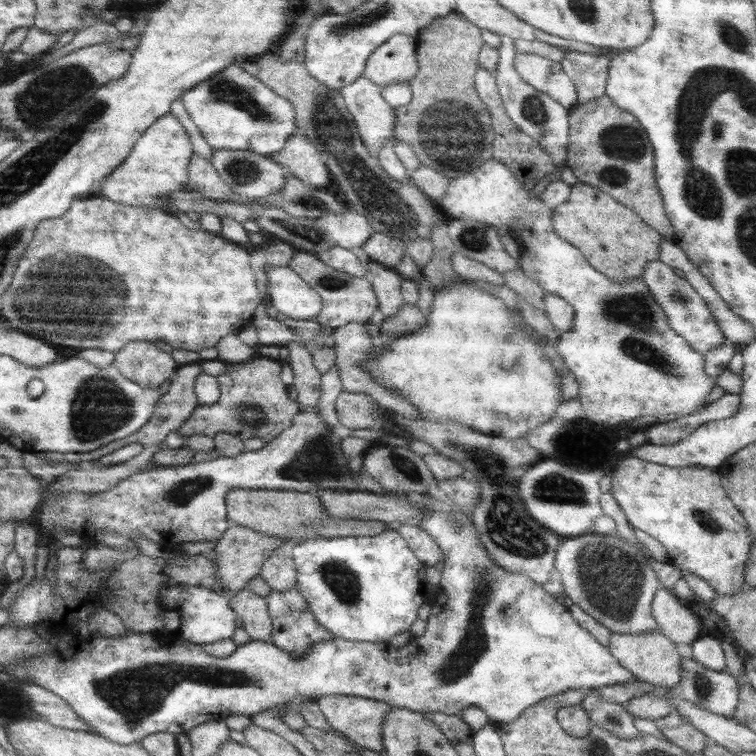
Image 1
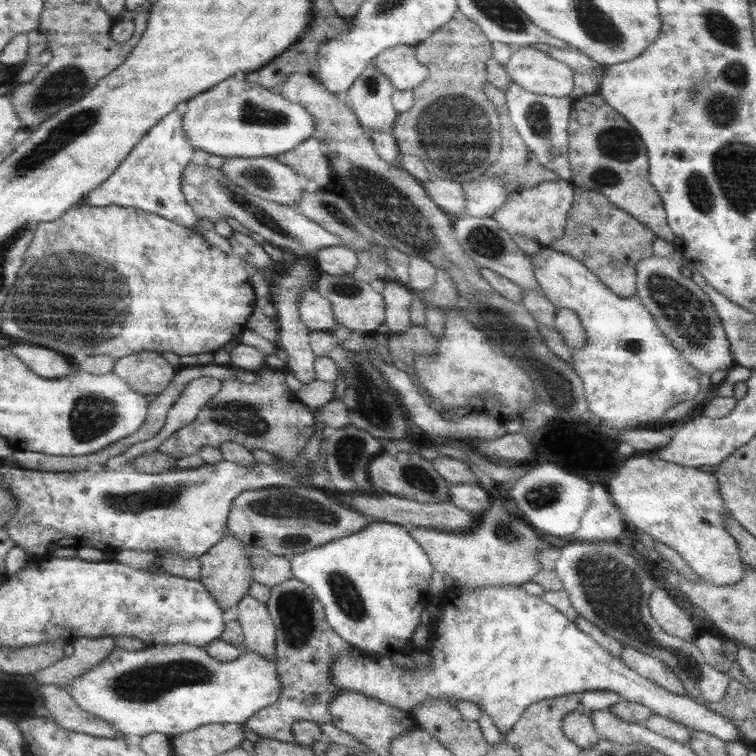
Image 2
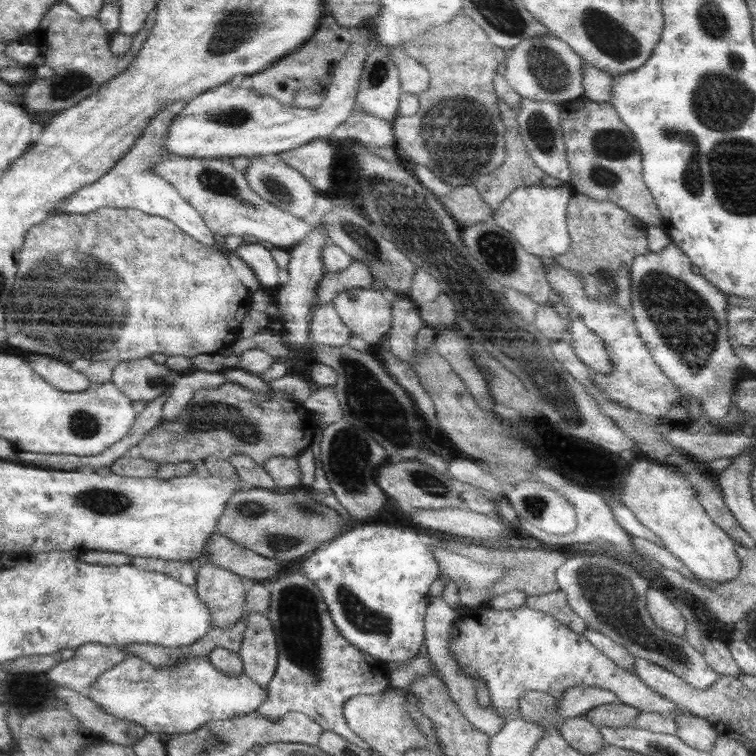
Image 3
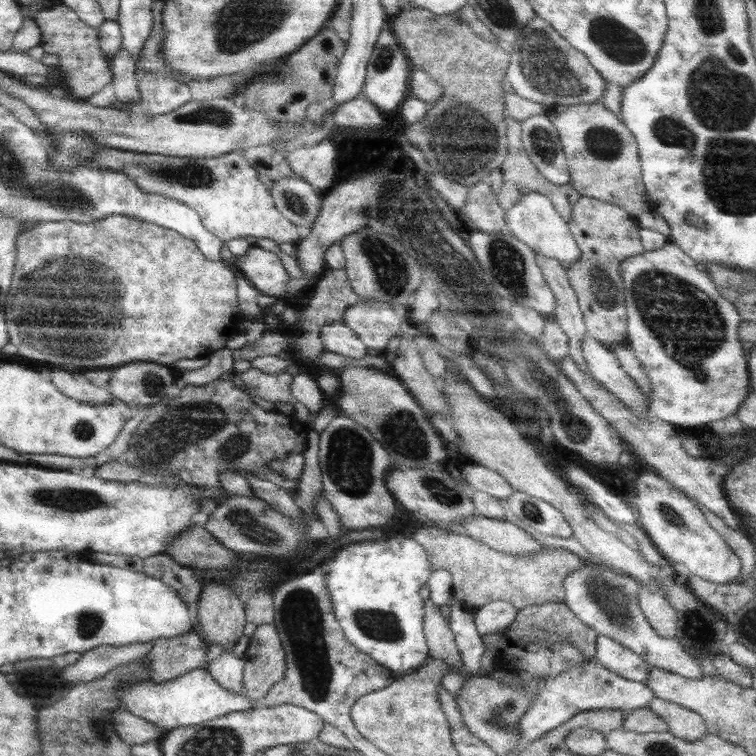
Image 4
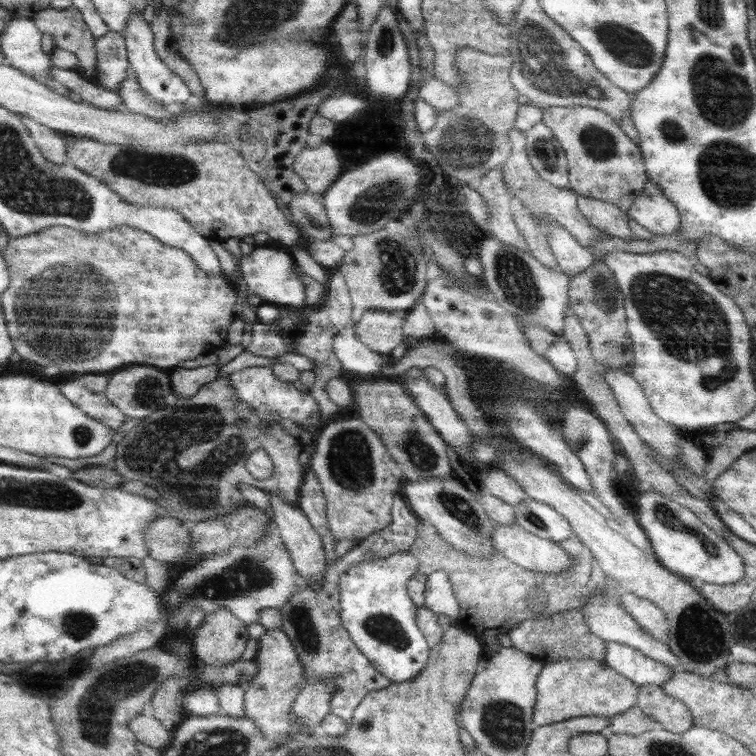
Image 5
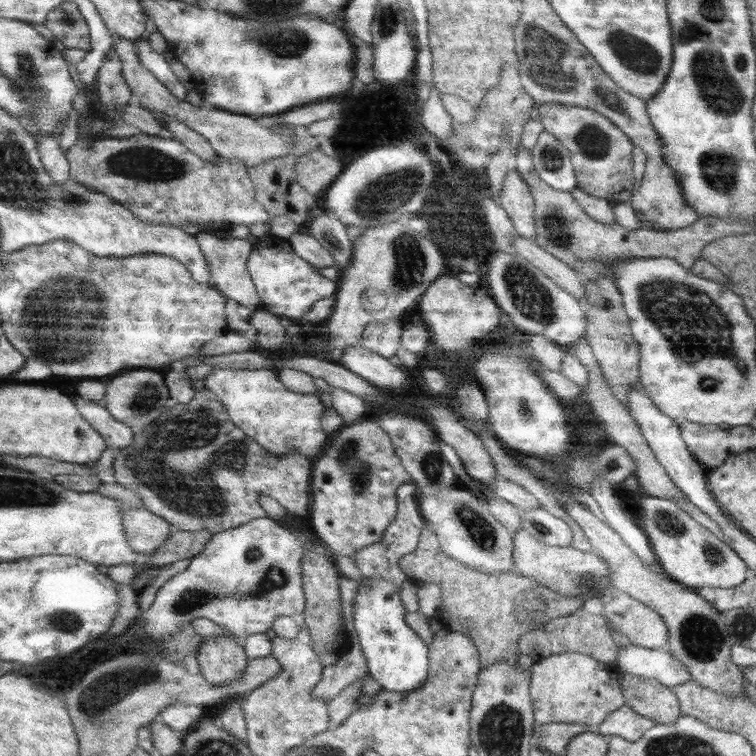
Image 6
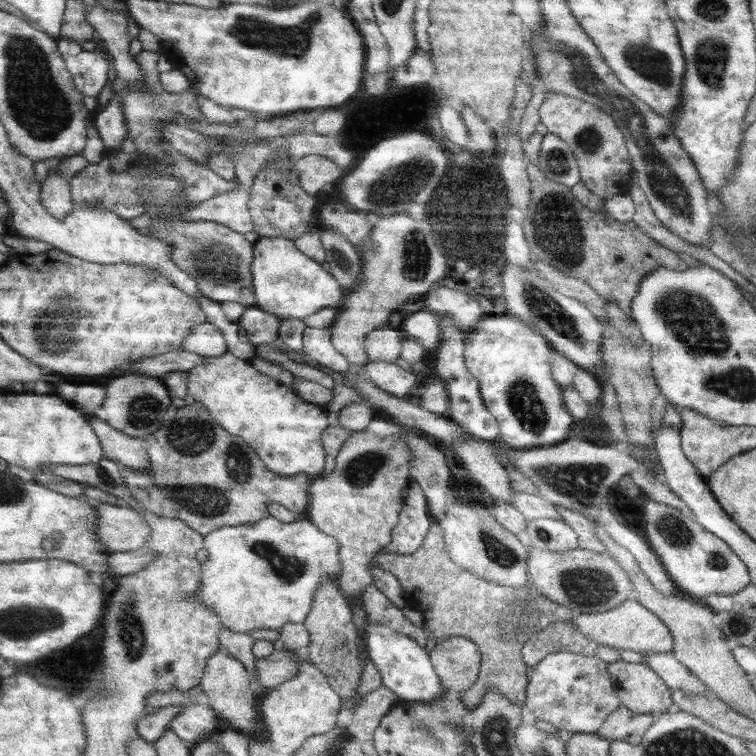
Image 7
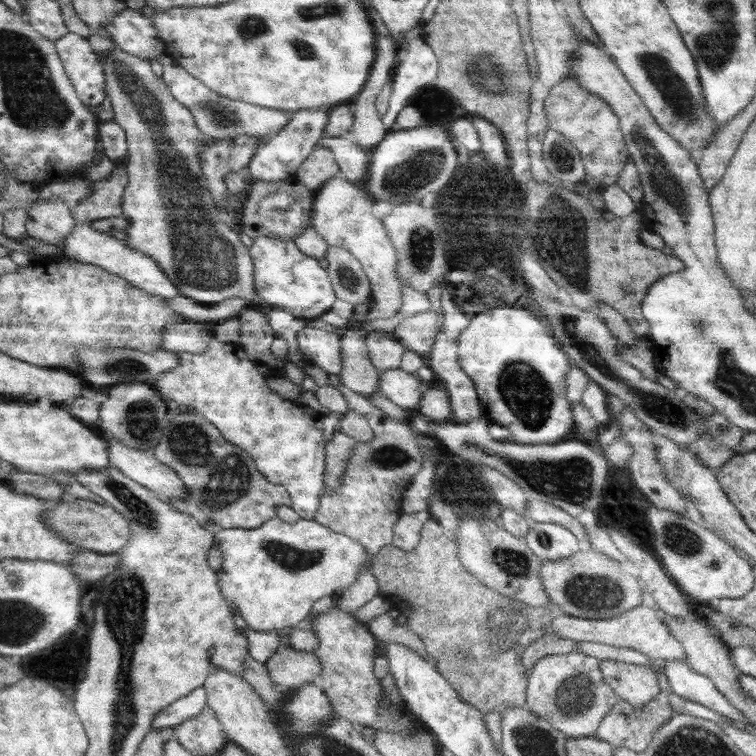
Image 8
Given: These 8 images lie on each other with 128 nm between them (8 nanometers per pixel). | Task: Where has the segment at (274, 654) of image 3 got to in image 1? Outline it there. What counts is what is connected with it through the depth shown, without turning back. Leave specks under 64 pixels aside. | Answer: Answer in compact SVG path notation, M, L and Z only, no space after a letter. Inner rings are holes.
M246 588L229 597L239 625L248 632L250 641L271 643L272 624L266 599Z

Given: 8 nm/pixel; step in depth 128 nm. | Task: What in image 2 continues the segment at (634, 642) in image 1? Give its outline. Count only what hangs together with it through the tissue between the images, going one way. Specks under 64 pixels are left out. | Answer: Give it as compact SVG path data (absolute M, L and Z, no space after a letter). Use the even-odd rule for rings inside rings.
M624 645L622 652L620 652L620 660L625 666L640 674L640 676L655 682L668 692L686 696L686 689L684 689L681 680L658 658L652 658L652 656L644 654L644 652L636 650L636 648Z

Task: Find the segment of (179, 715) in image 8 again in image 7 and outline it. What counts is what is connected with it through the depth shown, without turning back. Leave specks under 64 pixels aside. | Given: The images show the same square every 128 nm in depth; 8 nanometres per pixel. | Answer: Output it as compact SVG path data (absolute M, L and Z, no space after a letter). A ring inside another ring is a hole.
M194 703L156 708L149 714L139 716L135 722L139 737L154 743L157 738L160 738L160 735L169 728L169 722L176 715L180 714L184 706L190 706L190 704Z

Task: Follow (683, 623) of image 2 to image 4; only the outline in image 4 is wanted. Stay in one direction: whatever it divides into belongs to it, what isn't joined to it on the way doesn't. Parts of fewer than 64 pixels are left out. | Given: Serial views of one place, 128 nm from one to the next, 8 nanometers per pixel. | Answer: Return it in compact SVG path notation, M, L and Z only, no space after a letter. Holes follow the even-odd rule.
M639 587L639 605L648 624L662 638L674 639L676 635L676 611L660 593L646 587Z

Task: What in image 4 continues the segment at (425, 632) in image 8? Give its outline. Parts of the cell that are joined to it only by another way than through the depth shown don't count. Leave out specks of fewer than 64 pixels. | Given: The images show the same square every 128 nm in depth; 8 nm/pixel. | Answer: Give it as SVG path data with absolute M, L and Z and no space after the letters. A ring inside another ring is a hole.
M428 522L412 538L424 547L433 570L444 569L450 572L453 578L453 598L472 613L482 605L497 600L508 601L516 612L528 605L564 603L564 579L569 572L586 565L578 555L560 547L542 549L529 557L515 557L494 550L475 538Z

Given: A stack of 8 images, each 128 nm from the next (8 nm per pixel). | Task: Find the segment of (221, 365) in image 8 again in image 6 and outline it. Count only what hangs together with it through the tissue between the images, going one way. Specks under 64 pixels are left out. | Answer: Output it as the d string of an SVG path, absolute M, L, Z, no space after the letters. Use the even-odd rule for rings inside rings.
M212 367L200 387L211 390L234 426L262 445L270 454L283 457L294 449L312 464L325 449L327 434L321 426L321 413L325 406L319 396L295 393L288 390L279 379L279 373L272 369L231 369Z

